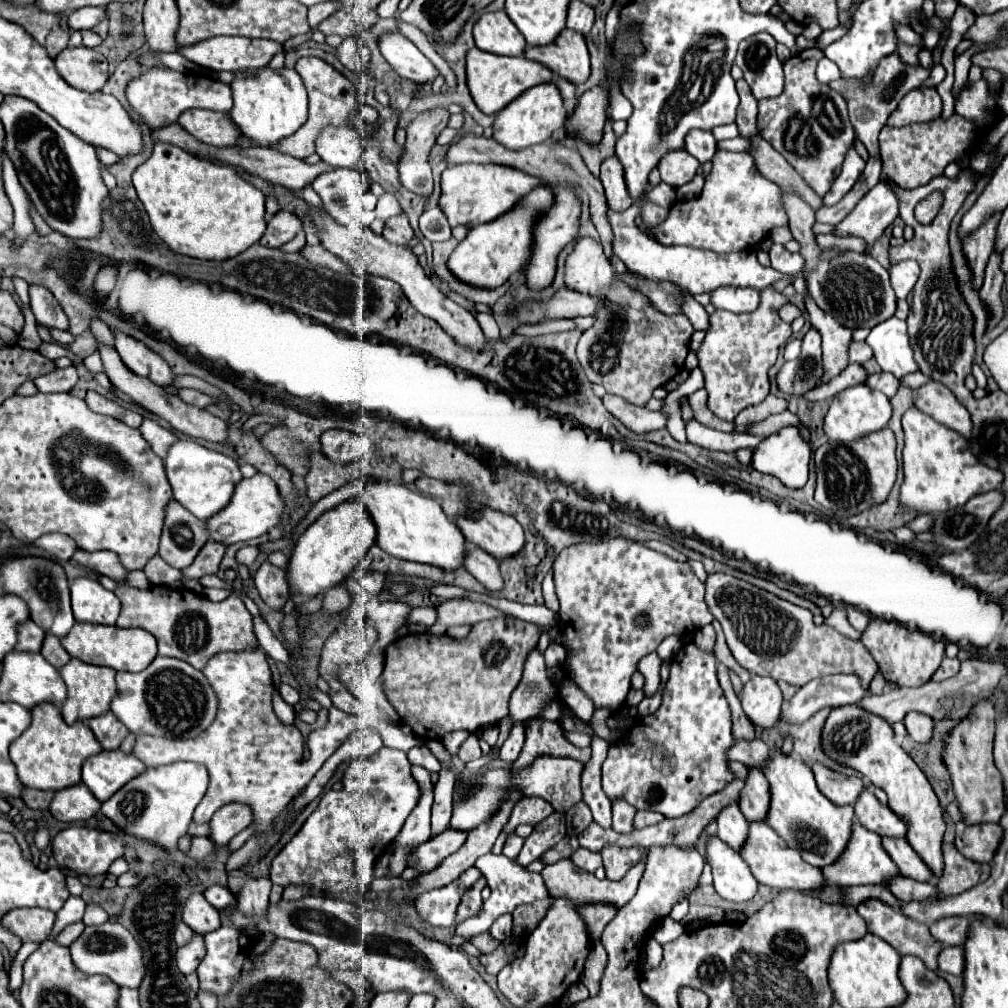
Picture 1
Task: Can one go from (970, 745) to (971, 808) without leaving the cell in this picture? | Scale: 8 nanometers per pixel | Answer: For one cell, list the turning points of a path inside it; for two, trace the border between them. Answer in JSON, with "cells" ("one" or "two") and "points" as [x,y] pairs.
{"cells":"one","points":[[980,774]]}

